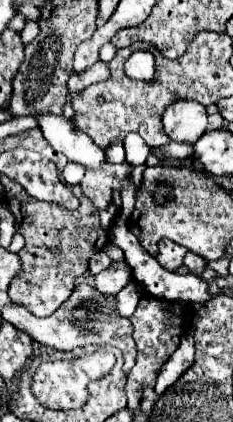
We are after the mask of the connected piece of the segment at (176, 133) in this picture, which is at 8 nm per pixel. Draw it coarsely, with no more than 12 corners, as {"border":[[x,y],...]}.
{"border":[[175,99],[163,113],[173,141],[195,143],[209,129],[207,111]]}

